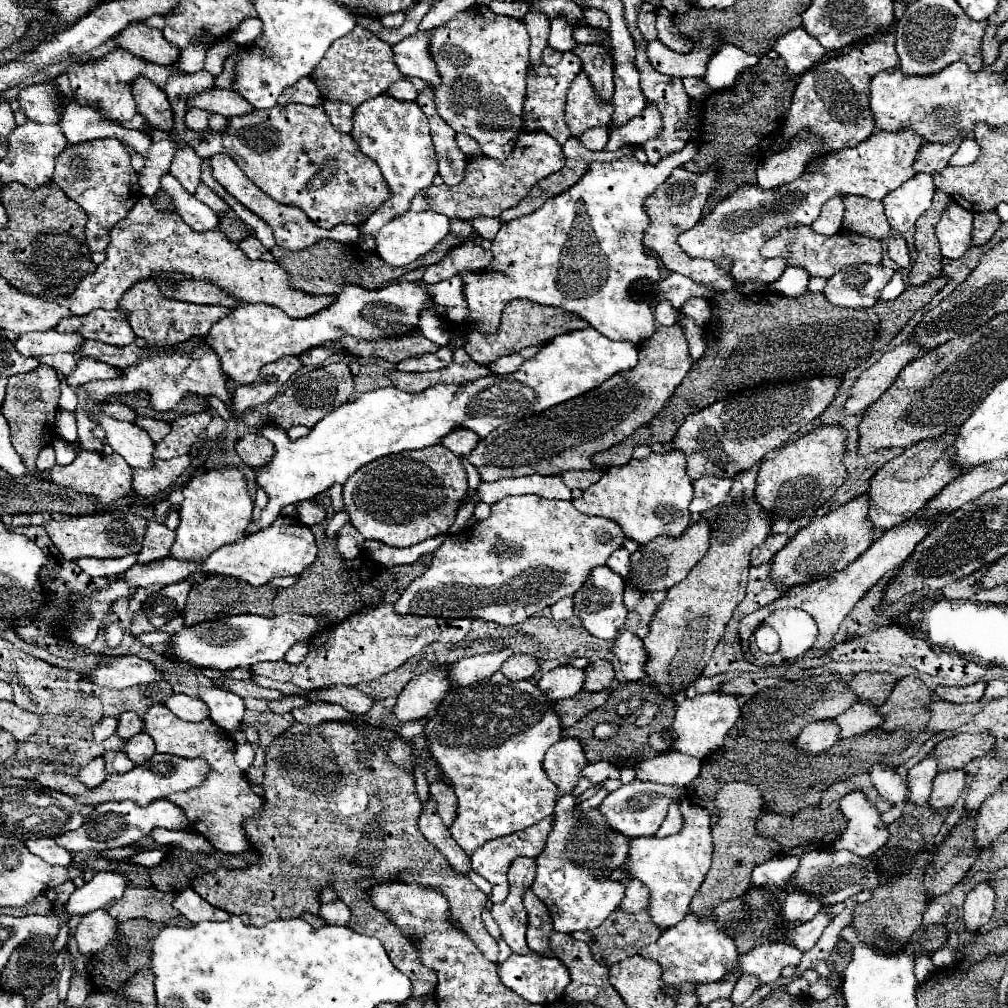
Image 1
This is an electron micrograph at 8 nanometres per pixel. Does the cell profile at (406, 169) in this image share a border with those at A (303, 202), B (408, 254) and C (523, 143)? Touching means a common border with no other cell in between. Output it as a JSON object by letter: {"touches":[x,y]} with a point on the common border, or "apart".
{"A":{"touches":[380,171]},"B":{"touches":[390,219]},"C":{"touches":[417,193]}}

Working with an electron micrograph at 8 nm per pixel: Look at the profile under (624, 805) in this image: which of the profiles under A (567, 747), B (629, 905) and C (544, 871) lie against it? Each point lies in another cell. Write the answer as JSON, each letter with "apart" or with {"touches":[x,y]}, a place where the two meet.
{"A":"apart","B":"apart","C":{"touches":[610,826]}}

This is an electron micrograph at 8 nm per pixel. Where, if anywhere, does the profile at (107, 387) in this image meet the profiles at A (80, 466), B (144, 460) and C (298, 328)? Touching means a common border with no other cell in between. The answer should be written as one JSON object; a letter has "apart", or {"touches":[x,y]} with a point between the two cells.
{"A":{"touches":[90,450]},"B":{"touches":[95,413]},"C":{"touches":[219,361]}}

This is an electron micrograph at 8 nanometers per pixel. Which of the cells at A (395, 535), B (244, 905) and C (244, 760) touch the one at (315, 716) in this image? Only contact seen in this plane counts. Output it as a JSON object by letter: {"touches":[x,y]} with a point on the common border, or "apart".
{"A":"apart","B":{"touches":[324,722]},"C":"apart"}

